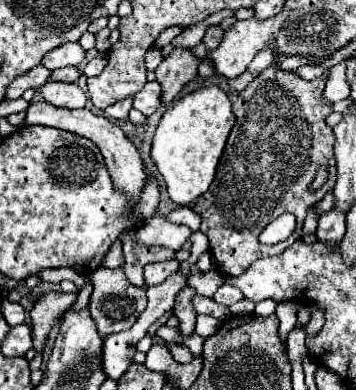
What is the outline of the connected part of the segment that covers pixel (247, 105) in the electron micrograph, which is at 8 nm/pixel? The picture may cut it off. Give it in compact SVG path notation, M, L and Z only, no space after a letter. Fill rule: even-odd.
M273 62L239 92L239 98L233 104L237 120L227 138L217 176L209 190L193 204L193 210L201 216L199 230L209 238L209 250L215 256L221 274L239 276L257 258L277 256L287 250L301 238L307 208L333 190L337 178L333 156L335 138L325 122L333 112L333 104L323 98L325 80L327 76L307 82L295 72L277 68L277 62ZM321 166L327 168L327 182L319 190L309 190ZM283 212L291 212L297 218L293 236L283 244L261 244L261 230Z

